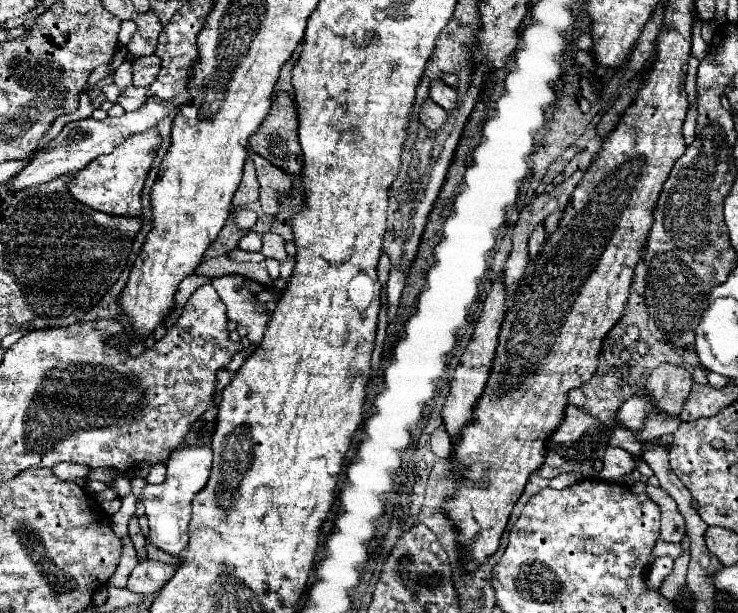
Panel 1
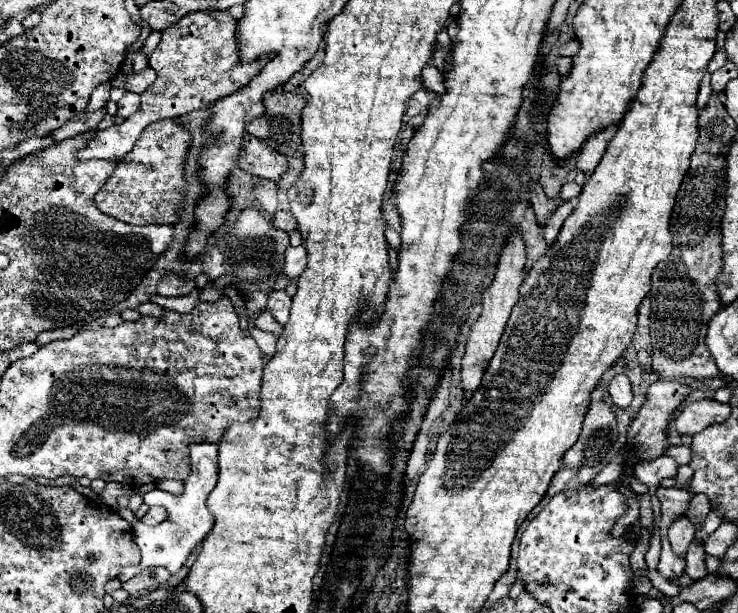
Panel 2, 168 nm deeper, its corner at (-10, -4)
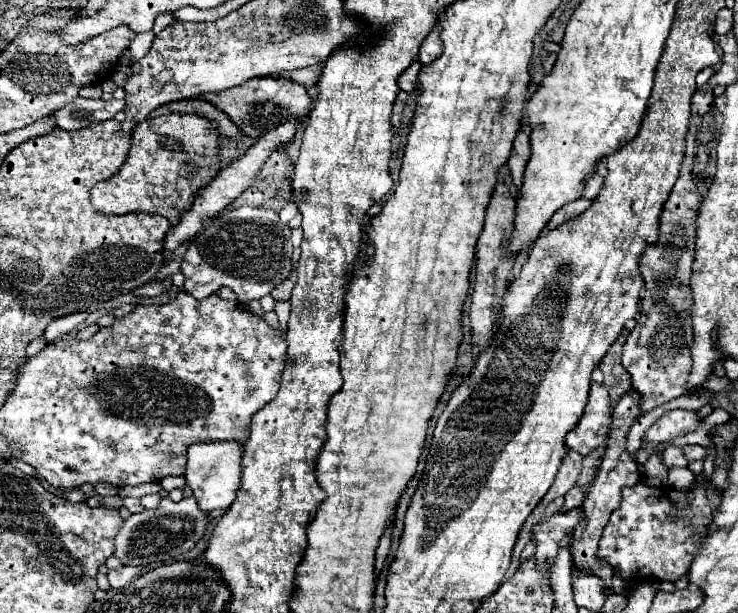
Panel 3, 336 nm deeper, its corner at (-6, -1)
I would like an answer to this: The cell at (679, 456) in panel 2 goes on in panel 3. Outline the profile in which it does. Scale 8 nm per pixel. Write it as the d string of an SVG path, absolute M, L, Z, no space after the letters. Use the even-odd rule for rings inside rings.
M684 446L682 450L684 450L684 456L686 456L688 462L706 458L706 448L702 448L702 446Z

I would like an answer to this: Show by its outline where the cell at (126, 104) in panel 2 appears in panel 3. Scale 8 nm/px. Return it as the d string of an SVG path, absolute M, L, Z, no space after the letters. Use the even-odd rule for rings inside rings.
M76 98L74 102L66 104L64 108L56 110L52 116L56 118L58 128L64 130L78 130L88 126L90 122L100 122L100 120L110 120L116 112L126 108L126 100L84 100Z

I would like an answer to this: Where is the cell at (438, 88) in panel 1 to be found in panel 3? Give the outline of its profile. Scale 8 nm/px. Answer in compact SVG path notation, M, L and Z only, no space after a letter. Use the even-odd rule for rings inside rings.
M414 60L412 62L412 66L398 78L398 84L400 84L400 88L404 90L404 92L414 92L414 88L416 88L416 82L418 82L418 74L420 74L420 70L422 70L422 64L418 62L418 60Z

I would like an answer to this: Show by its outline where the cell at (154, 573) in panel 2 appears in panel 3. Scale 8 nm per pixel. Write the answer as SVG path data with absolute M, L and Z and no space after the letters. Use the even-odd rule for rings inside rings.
M124 566L119 569L110 570L110 572L108 572L108 580L110 580L110 586L112 586L112 588L123 588L127 586L132 579L140 576L142 572L142 567Z

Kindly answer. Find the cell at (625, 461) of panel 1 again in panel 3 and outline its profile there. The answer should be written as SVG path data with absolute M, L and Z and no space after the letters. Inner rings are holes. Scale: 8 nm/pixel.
M668 446L664 452L662 452L662 460L664 460L664 466L670 470L670 468L684 468L688 464L688 460L684 458L682 454L682 448L678 446Z

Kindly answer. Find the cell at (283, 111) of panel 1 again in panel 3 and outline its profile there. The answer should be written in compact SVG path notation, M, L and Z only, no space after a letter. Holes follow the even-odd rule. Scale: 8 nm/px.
M264 76L264 78L252 78L246 84L240 84L232 90L224 90L224 92L214 92L214 94L204 94L204 100L208 100L210 104L214 104L216 108L220 108L222 112L226 112L232 122L250 138L258 140L260 136L264 136L268 130L276 128L280 122L284 124L284 120L290 120L292 116L296 118L306 118L312 110L312 100L308 96L308 92L288 80L288 78L278 78L278 76Z

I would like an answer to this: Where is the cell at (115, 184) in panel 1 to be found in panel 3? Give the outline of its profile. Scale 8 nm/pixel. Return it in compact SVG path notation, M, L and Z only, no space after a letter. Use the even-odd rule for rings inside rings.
M168 114L140 122L132 132L132 148L124 166L108 180L94 184L90 200L100 214L148 212L170 220L172 226L192 208L192 200L218 174L216 124L194 114Z

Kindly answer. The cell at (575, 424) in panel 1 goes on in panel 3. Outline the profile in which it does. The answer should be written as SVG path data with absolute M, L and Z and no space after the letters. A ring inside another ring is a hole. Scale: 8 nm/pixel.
M592 382L590 386L590 398L586 404L586 410L576 424L572 432L566 436L566 446L582 456L588 456L588 452L594 452L596 448L604 446L608 440L608 428L612 424L612 412L610 412L610 396L606 386Z

